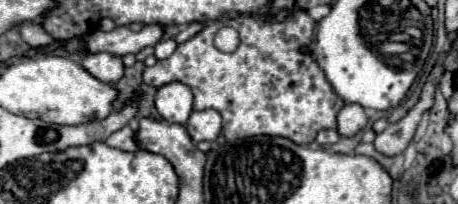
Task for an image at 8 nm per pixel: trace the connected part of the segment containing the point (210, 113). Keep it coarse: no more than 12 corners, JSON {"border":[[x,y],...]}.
{"border":[[194,110],[186,130],[194,142],[216,140],[222,116]]}

